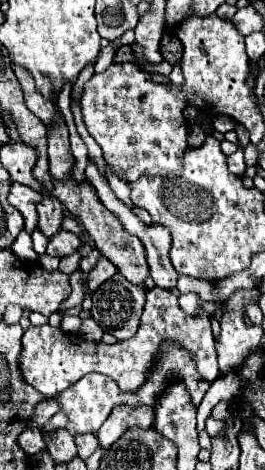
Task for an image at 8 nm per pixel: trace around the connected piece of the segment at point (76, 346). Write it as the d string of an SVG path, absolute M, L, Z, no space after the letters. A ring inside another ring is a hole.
M154 287L146 293L146 305L138 333L132 339L116 341L114 345L106 345L102 341L86 341L82 335L70 335L50 325L28 327L22 337L24 349L20 355L20 371L24 375L24 381L30 383L36 391L40 391L44 397L58 395L68 385L76 383L80 377L92 371L104 373L110 379L114 379L124 393L134 393L144 385L148 373L154 369L158 349L168 343L176 343L178 347L184 347L192 355L192 361L196 363L196 369L204 381L212 383L220 375L208 315L206 313L200 313L196 317L186 315L178 307L176 295L160 287Z

